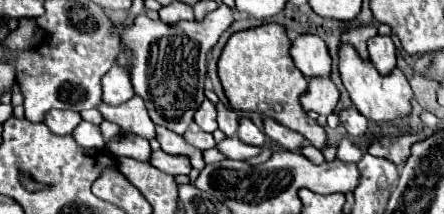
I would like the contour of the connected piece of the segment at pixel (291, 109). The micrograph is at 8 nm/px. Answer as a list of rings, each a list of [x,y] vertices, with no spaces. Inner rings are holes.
[[[263,23],[259,27],[237,31],[223,47],[217,63],[217,73],[233,109],[267,115],[281,125],[301,133],[317,149],[323,149],[327,145],[323,127],[319,127],[317,121],[313,121],[299,103],[301,93],[305,93],[307,89],[307,79],[305,75],[301,75],[301,71],[297,71],[289,55],[289,47],[291,41],[285,33],[285,27],[277,23]]]

